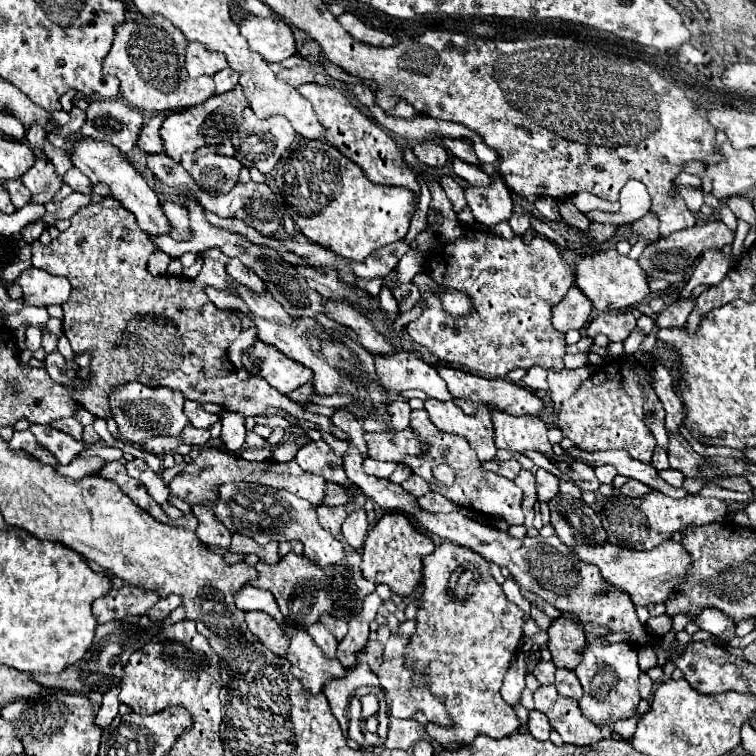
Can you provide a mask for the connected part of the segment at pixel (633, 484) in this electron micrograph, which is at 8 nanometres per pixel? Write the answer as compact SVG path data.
M627 480L625 484L623 484L623 488L621 488L621 494L625 494L625 496L631 496L631 498L641 498L641 496L645 496L647 492L651 492L651 488L647 486L647 484L641 484L639 480Z

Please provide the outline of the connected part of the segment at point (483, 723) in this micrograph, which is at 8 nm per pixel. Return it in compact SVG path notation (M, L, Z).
M441 542L433 554L423 558L423 580L417 602L417 628L405 648L405 668L409 668L413 674L411 684L429 686L429 692L443 700L453 720L451 728L439 728L437 724L429 724L427 732L431 740L453 752L457 748L463 748L465 744L471 744L479 734L505 738L517 732L519 718L515 710L501 698L499 690L503 684L503 676L507 674L519 650L519 640L523 636L523 610L519 610L505 598L501 586L489 574L489 562L465 546Z

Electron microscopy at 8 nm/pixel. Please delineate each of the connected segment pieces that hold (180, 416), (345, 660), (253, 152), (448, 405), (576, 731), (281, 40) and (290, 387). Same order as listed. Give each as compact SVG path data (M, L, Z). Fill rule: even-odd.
M129 382L111 394L111 412L119 424L121 438L125 442L143 444L153 436L179 436L187 426L187 416L183 414L183 394L171 388L147 388L139 382Z
M377 592L369 594L361 606L359 612L355 612L349 620L349 632L347 636L339 642L337 658L343 666L353 666L355 664L355 652L359 652L367 640L369 640L369 622L375 620L379 606L383 600L377 596Z
M245 108L243 112L243 124L233 132L233 146L235 146L235 158L241 160L243 166L247 168L257 168L259 172L267 174L275 168L275 164L281 160L283 152L291 146L295 140L295 128L285 120L283 116L271 116L271 118L257 118L251 108Z
M429 398L425 402L425 410L429 412L431 422L441 432L451 432L457 436L463 436L481 462L491 460L497 452L495 440L493 440L493 420L491 412L487 408L479 408L475 416L467 416L457 408L453 402L439 402Z
M541 686L535 694L535 710L541 710L549 716L551 726L561 734L567 744L597 744L601 742L603 730L593 726L581 716L577 700L565 700L559 696L555 686Z
M245 16L239 24L239 30L249 46L259 52L267 62L283 62L299 52L297 40L285 22Z
M255 340L255 344L243 352L241 362L249 374L265 378L281 394L289 394L313 378L309 368L289 360L277 348L261 344L261 340Z

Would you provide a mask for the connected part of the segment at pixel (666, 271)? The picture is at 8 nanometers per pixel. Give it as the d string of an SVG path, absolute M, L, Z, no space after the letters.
M707 222L707 224L693 226L693 228L675 232L673 236L659 238L657 242L647 244L647 248L643 250L643 254L641 254L641 258L637 262L641 264L643 272L647 276L651 276L651 278L663 278L663 280L667 280L671 284L675 284L675 282L685 284L693 274L695 260L703 254L705 248L723 248L725 244L731 244L733 238L735 238L735 232L729 230L723 222Z

